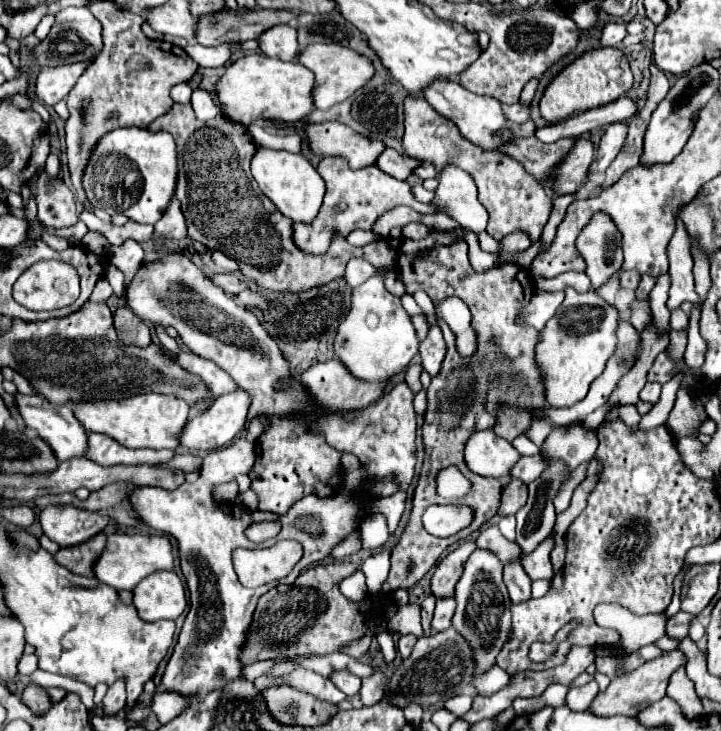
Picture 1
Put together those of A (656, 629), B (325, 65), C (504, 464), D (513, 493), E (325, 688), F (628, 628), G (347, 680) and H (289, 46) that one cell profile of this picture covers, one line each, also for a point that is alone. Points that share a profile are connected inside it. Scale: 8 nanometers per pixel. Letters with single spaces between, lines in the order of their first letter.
A F
B
C
D
E
G
H

